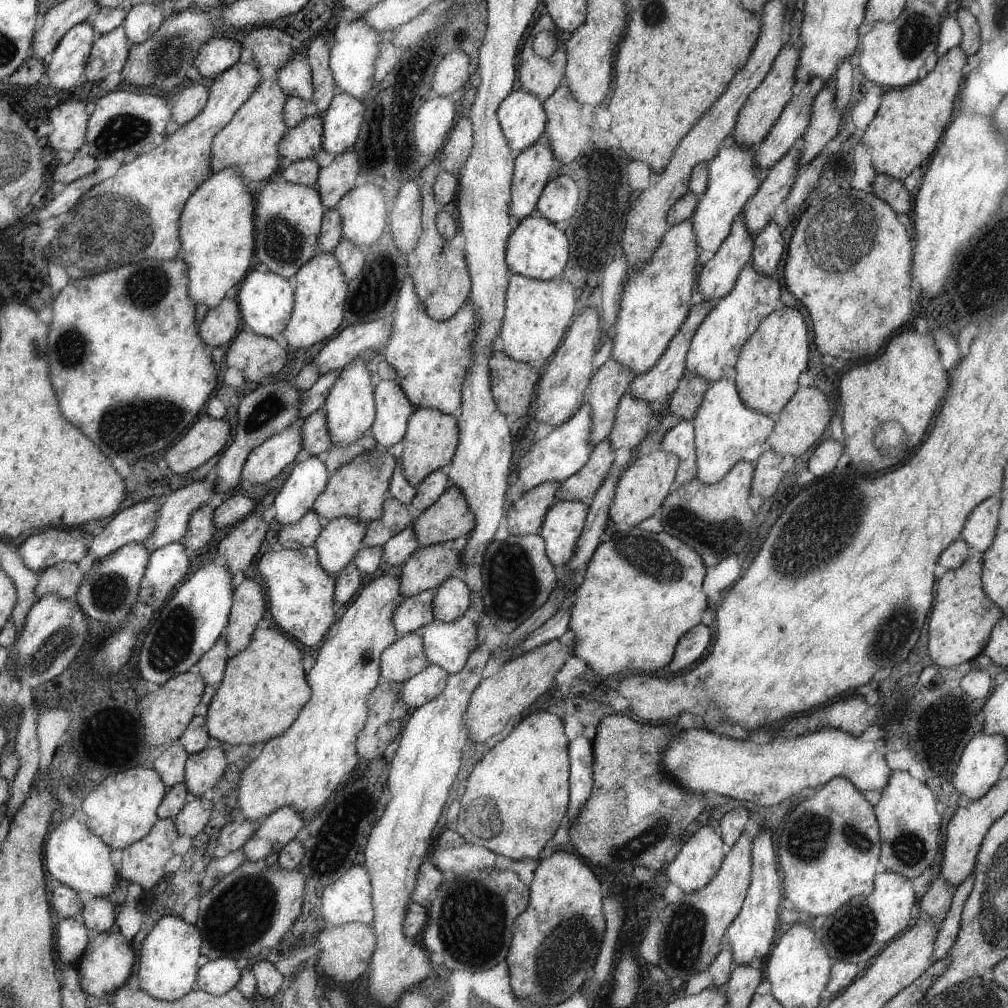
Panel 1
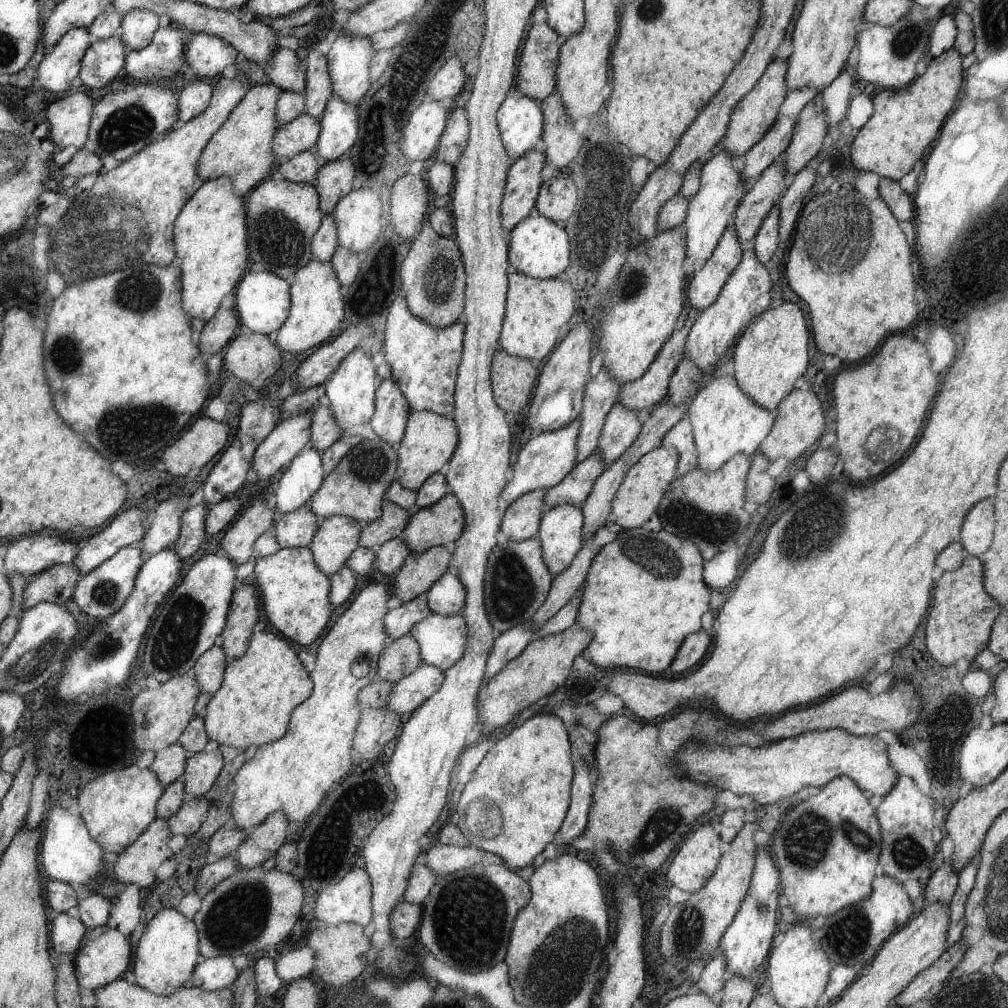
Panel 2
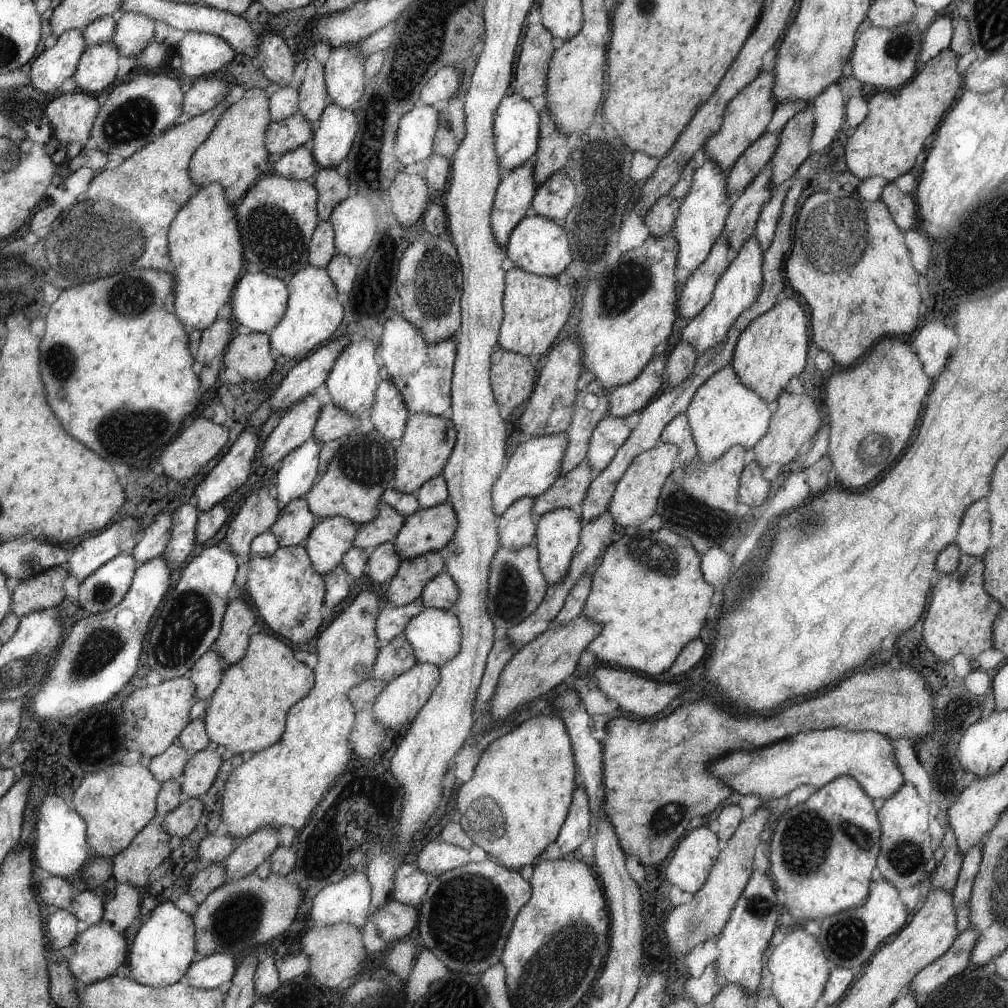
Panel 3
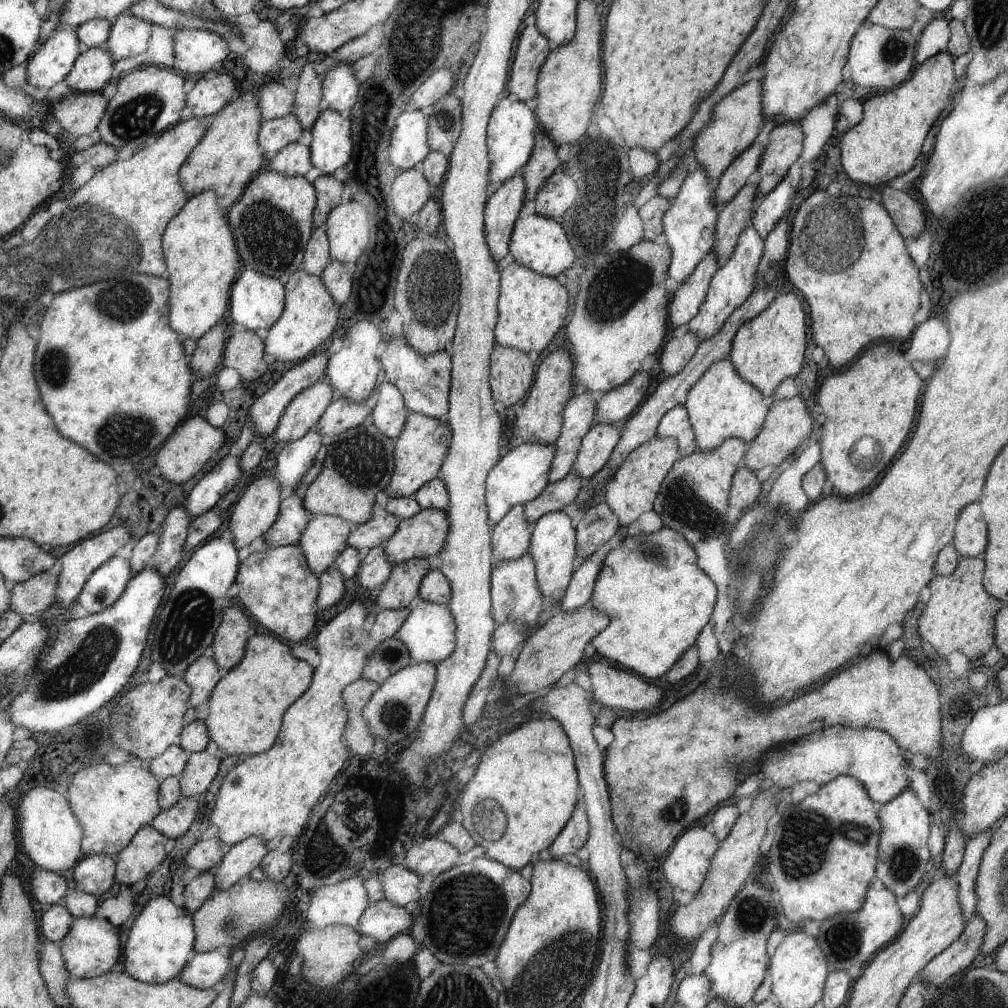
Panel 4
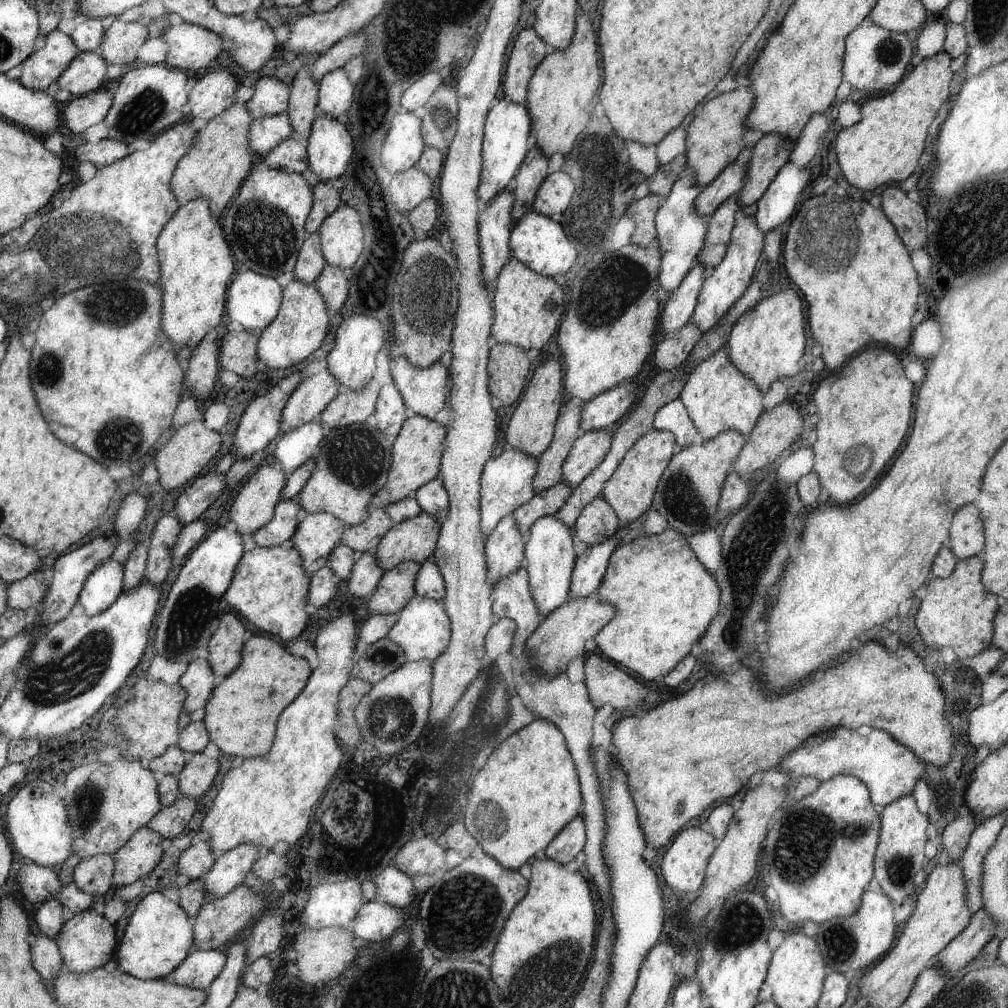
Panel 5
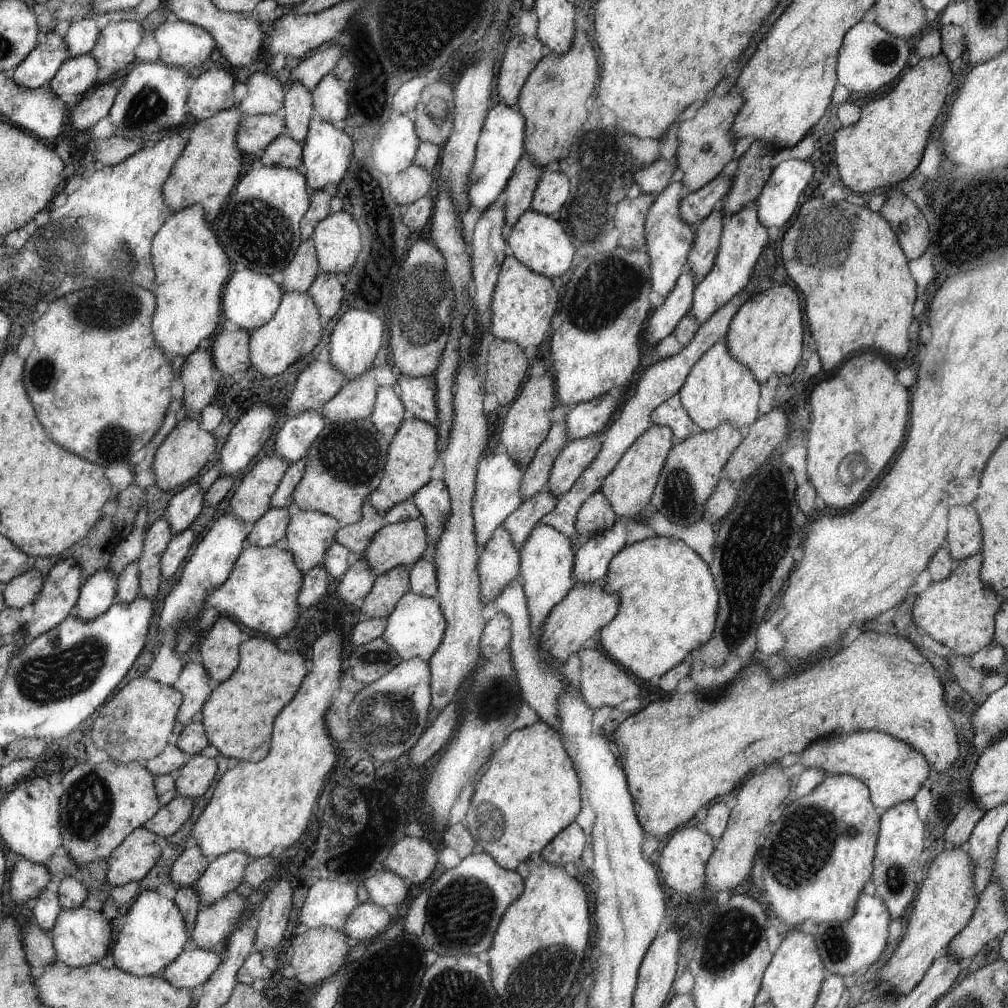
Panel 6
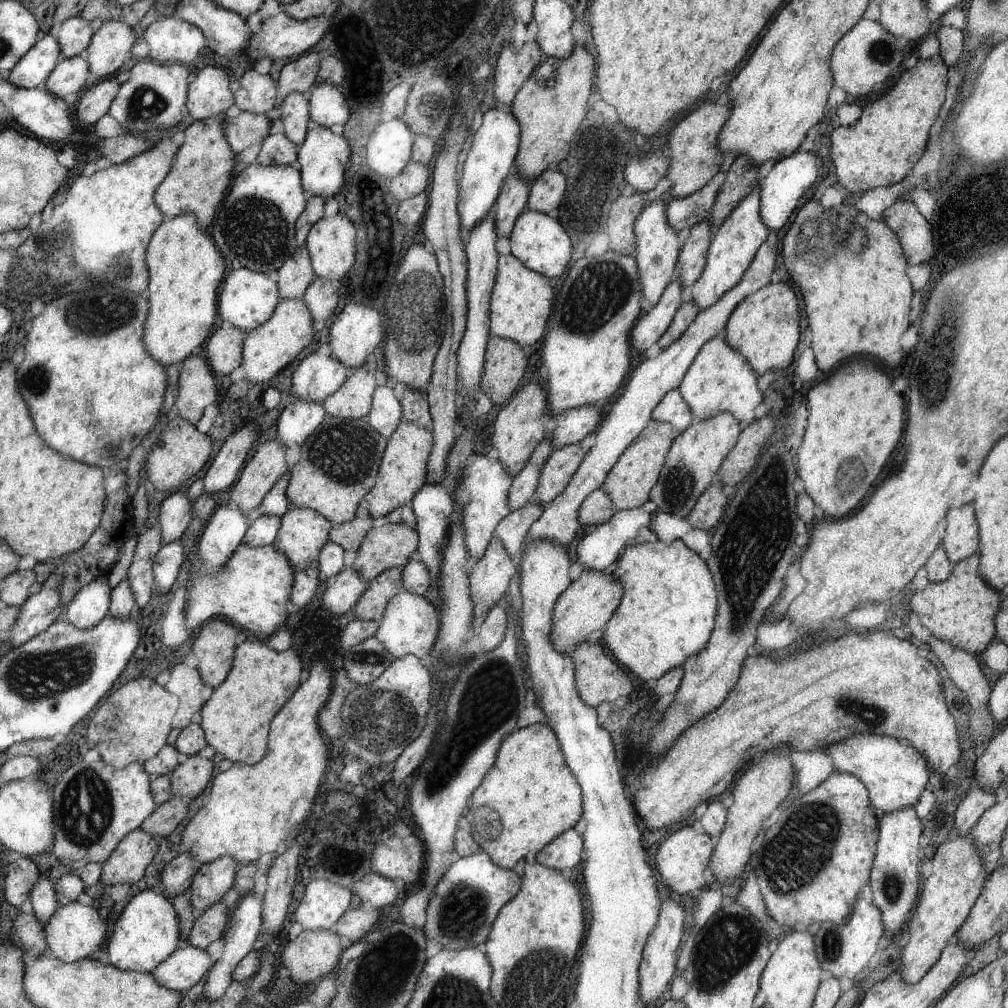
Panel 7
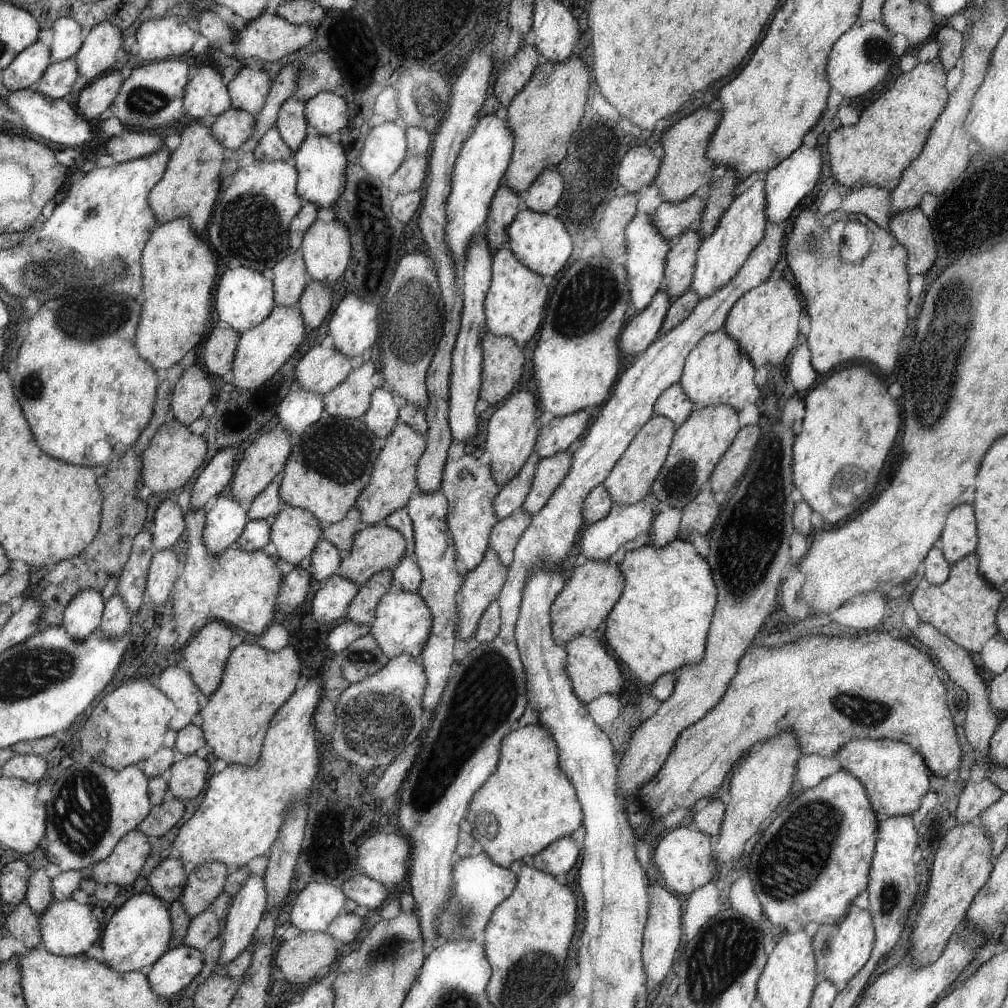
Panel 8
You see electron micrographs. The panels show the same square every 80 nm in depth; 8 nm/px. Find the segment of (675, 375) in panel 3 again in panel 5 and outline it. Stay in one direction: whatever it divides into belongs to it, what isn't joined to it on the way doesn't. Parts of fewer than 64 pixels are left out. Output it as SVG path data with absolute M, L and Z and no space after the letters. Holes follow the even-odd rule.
M691 322L684 325L676 336L660 339L656 344L654 362L661 372L678 369L702 338L701 330Z

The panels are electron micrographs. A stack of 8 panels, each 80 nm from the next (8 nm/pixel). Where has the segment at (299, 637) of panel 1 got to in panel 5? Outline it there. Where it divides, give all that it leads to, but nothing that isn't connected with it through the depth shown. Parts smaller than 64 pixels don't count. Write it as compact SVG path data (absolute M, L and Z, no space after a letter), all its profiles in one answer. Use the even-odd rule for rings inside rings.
M293 546L258 547L244 553L238 568L235 570L234 580L221 598L228 609L235 610L256 626L260 632L271 634L283 640L294 640L308 628L306 616L306 594L311 585L303 566L303 557Z

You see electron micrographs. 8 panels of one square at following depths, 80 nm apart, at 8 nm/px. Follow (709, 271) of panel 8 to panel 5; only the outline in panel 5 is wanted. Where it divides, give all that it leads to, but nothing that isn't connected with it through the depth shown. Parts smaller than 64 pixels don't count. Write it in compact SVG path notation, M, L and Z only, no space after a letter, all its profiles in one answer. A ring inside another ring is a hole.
M744 210L737 217L732 238L728 245L724 260L704 279L699 304L690 322L697 326L702 334L706 334L719 324L720 319L734 307L736 301L747 292L748 285L754 280L755 270L758 268L759 258L762 256L763 246L766 244L766 234L760 230L753 212Z

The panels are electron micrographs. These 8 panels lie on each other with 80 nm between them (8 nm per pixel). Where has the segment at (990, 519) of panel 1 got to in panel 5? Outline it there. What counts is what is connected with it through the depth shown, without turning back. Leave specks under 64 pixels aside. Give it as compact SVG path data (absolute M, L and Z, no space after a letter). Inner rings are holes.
M974 504L964 506L954 514L950 538L950 548L959 559L981 555L984 550L984 526Z

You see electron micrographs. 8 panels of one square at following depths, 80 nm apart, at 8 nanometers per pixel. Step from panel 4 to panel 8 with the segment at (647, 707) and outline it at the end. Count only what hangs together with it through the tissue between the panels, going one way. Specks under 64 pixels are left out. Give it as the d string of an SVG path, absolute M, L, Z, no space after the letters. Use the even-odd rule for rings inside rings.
M584 635L576 637L572 641L568 641L567 649L567 670L571 679L573 690L578 695L580 700L585 704L592 702L601 694L608 693L622 697L624 692L624 676L616 664L616 660L608 654L608 650L604 648L602 642L594 640L594 637Z

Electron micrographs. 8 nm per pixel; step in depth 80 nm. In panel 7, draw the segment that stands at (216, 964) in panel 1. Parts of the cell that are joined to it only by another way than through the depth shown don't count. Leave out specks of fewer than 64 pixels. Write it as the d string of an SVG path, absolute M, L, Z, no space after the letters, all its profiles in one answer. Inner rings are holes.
M184 943L172 953L158 968L152 971L155 979L169 989L186 993L198 984L206 972L211 972L215 961L206 949L199 949Z

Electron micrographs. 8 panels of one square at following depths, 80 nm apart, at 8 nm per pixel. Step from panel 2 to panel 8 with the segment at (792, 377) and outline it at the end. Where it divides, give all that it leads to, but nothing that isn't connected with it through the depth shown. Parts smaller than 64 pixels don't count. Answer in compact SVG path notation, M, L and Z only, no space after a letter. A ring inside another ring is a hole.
M774 276L740 298L727 317L723 329L736 339L754 363L756 370L769 364L780 366L796 346L800 314L802 314L802 302L794 286L786 279Z

